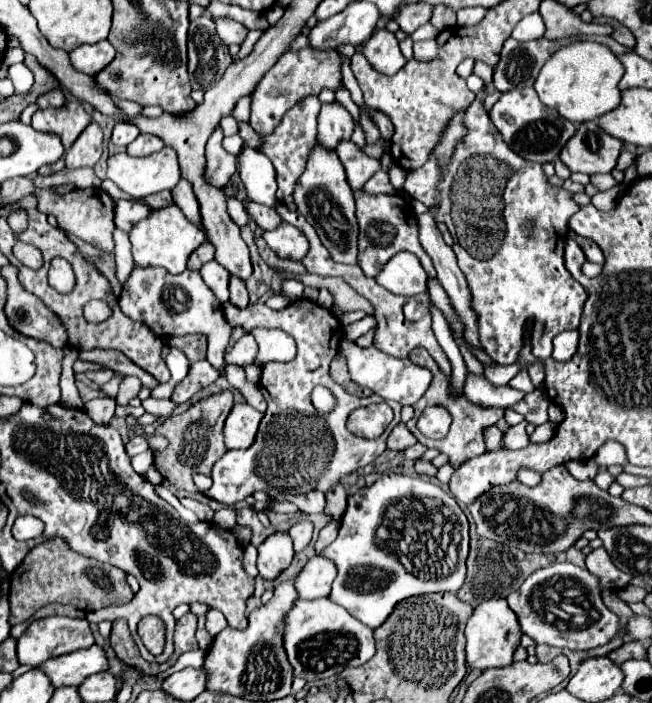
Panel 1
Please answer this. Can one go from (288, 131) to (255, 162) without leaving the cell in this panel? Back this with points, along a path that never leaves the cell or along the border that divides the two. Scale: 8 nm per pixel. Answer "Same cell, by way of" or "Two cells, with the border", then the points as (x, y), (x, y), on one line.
Two cells, with the border (260, 150), (273, 163), (277, 183), (276, 199), (279, 202)

